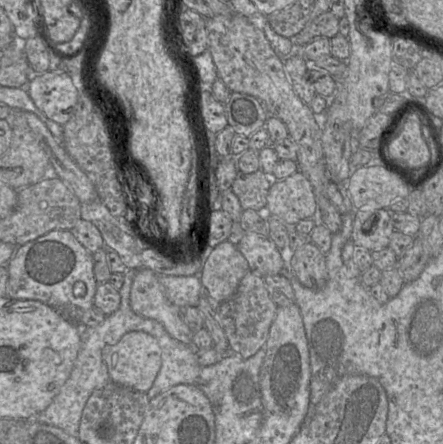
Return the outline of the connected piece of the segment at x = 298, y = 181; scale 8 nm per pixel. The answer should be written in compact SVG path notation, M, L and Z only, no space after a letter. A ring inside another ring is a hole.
M301 171L273 181L267 194L265 212L292 225L310 218L319 224L314 188Z

